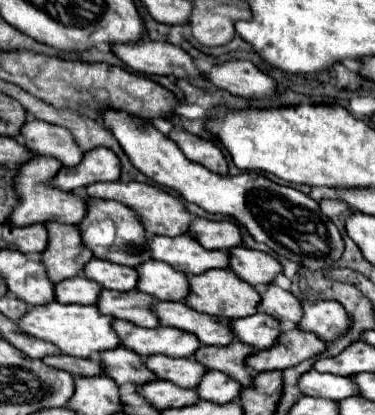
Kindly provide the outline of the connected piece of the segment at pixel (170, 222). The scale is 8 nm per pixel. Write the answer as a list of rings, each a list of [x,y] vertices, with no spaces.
[[[115,180],[115,182],[95,182],[95,184],[89,184],[85,188],[87,196],[91,198],[105,198],[105,200],[115,200],[119,204],[125,204],[127,208],[131,208],[137,218],[141,220],[145,232],[149,236],[153,234],[163,234],[163,236],[181,236],[189,222],[191,222],[191,214],[185,210],[185,206],[173,198],[171,194],[167,194],[165,190],[157,188],[157,186],[149,186],[149,184],[141,184],[141,182],[121,182],[121,180]]]

